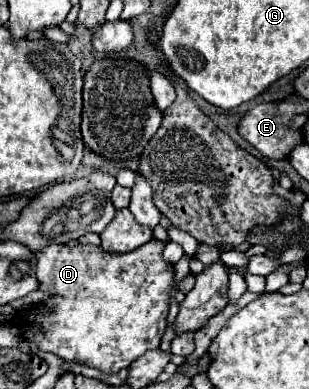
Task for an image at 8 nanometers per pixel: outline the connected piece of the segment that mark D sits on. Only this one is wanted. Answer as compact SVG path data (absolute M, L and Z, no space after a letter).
M151 240L143 244L139 250L131 254L109 254L101 246L47 246L35 252L37 256L37 278L41 282L41 290L53 294L47 302L53 312L37 318L31 326L21 322L21 350L29 352L29 342L37 342L43 352L57 354L65 360L81 362L99 370L119 372L127 368L133 360L143 356L147 350L157 350L161 344L161 336L167 328L167 314L171 304L171 290L175 280L175 270L161 256L165 244L159 240Z

